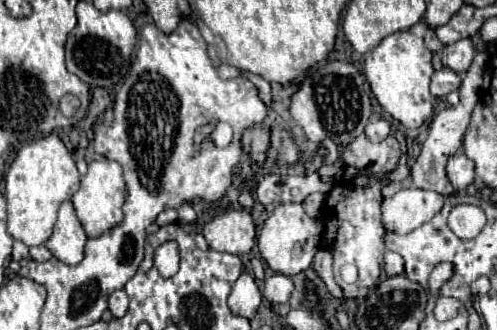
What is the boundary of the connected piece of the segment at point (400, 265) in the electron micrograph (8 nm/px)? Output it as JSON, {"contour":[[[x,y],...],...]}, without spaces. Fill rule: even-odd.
{"contour":[[[386,252],[384,254],[384,272],[388,276],[402,274],[404,272],[404,260],[402,260],[402,256],[396,254],[396,252]]]}

